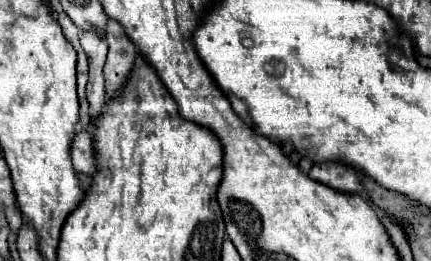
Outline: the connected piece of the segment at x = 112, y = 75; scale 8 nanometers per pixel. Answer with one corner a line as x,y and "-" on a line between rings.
108,19
106,39
108,39
108,59
104,65
106,93
116,95
128,79
128,73
134,67
134,59
138,51
136,45
130,41
130,37
126,37
120,23
114,19

